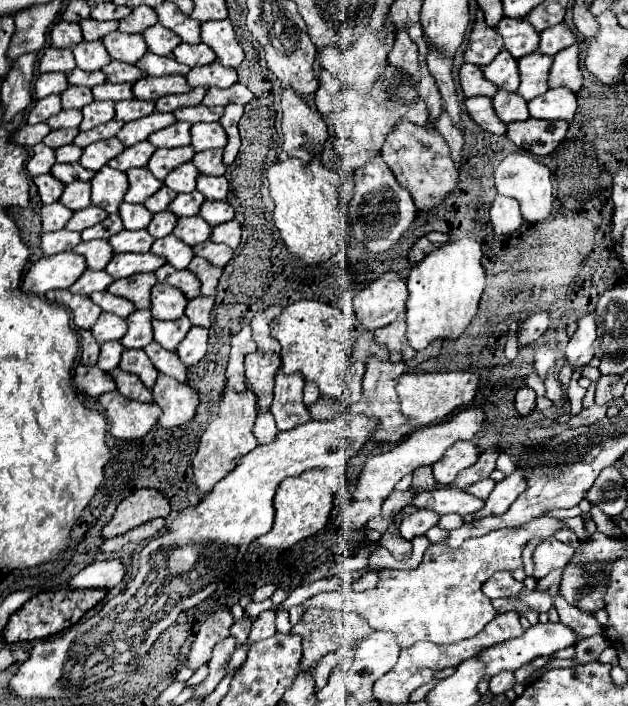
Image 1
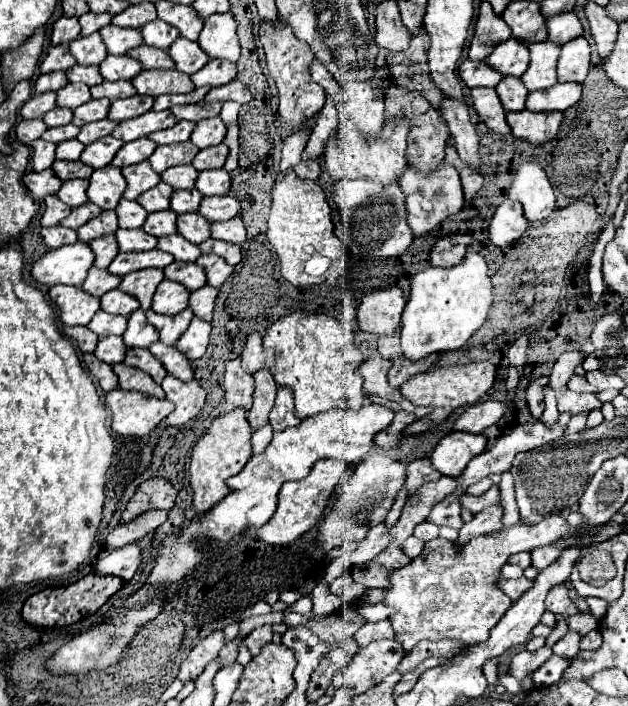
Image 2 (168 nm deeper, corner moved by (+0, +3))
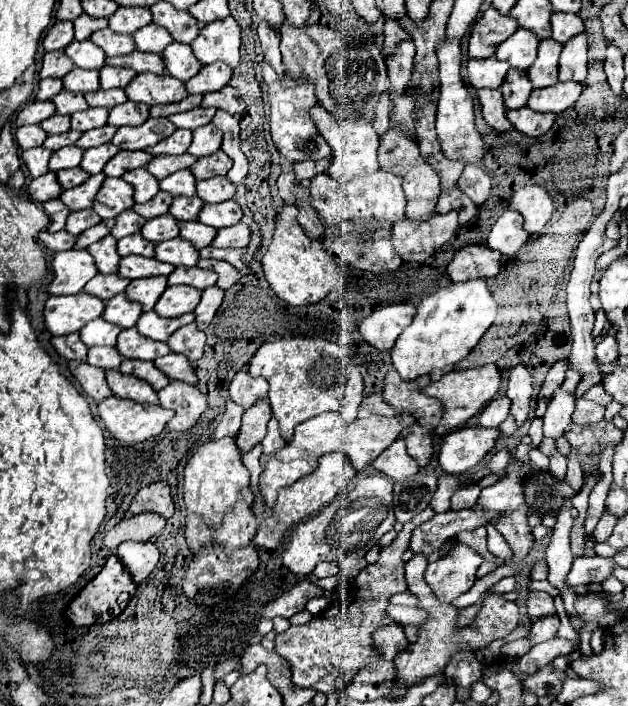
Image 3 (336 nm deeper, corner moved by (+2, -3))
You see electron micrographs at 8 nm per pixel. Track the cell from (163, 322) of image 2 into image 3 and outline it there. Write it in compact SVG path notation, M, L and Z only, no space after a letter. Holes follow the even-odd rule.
M148 311L148 313L142 313L142 317L136 323L136 329L140 335L144 335L152 341L166 341L176 329L180 329L182 325L188 325L192 321L194 321L194 313L166 319L166 317L160 317L156 311Z

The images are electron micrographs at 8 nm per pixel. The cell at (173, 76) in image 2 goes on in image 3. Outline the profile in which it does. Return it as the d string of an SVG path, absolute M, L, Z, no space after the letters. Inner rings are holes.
M140 73L136 75L128 87L126 97L136 103L146 105L164 105L164 103L176 103L184 99L186 87L180 79L174 79L172 75L154 75L154 73Z

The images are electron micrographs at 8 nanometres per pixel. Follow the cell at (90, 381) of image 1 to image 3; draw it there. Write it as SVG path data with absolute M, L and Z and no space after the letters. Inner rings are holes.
M70 361L70 363L68 363L68 369L70 369L70 373L78 379L82 391L84 391L88 397L92 397L92 399L96 399L96 401L102 401L102 399L106 399L106 397L112 395L112 393L110 393L110 387L108 387L108 383L106 383L106 377L104 377L104 369L92 367L92 365L84 363L84 361L80 361L80 363L76 363L76 365L72 365L72 361Z

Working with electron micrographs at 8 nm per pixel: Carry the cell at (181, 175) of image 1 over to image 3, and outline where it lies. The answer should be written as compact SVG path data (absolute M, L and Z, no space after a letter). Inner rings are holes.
M176 171L160 181L160 189L168 191L174 197L178 197L178 195L192 197L192 195L196 195L196 179L190 171Z

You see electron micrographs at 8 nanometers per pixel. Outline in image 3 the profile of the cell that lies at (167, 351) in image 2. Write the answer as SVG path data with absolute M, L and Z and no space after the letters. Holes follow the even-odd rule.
M168 353L166 357L160 357L154 361L156 367L160 371L164 371L164 375L168 375L170 379L176 379L176 381L184 381L184 383L190 383L190 385L196 385L198 383L198 377L190 365L190 361L184 357L184 355L178 355L178 353Z

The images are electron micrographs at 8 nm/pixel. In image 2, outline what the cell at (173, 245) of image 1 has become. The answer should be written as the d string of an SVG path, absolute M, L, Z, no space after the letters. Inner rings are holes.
M180 233L160 237L158 239L158 249L174 255L176 261L196 261L196 257L200 257L198 245L192 245Z

